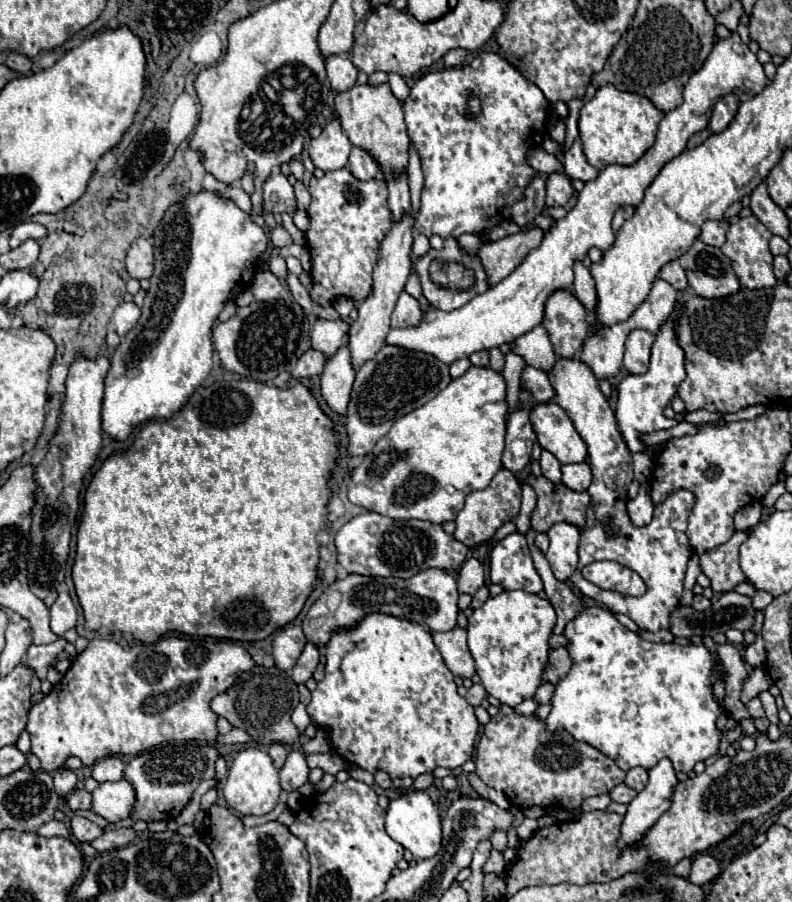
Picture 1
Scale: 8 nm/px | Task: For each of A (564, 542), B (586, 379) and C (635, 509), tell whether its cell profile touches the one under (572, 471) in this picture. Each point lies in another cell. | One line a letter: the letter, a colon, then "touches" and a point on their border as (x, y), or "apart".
A: apart
B: touches (591, 475)
C: apart

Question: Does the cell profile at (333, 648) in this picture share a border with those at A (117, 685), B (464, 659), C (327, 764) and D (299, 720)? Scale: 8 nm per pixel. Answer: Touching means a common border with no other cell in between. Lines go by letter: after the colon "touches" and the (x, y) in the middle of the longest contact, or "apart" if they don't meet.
A: apart
B: touches (441, 655)
C: touches (341, 757)
D: touches (309, 715)

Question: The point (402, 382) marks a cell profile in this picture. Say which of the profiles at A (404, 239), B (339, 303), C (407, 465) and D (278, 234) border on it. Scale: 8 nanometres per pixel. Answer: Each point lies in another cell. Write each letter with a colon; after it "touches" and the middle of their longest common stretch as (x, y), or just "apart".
A: touches (371, 358)
B: apart
C: touches (407, 414)
D: apart

